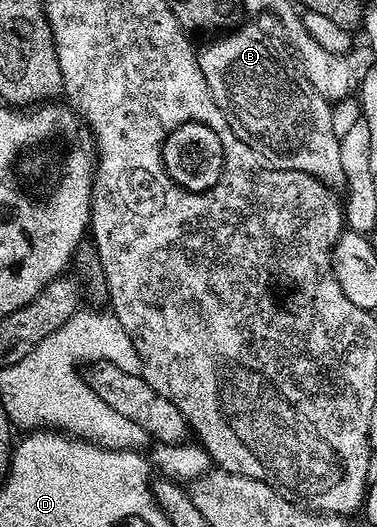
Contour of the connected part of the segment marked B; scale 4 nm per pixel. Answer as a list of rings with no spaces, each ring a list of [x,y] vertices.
[[[243,25],[240,29],[234,29],[219,35],[216,41],[209,42],[203,50],[200,48],[197,56],[209,91],[217,107],[224,112],[237,139],[241,139],[241,143],[251,147],[258,157],[274,168],[308,173],[328,187],[345,186],[345,172],[341,169],[340,134],[337,131],[335,133],[332,102],[326,101],[315,90],[313,83],[309,83],[303,64],[299,62],[290,44],[283,42],[282,45],[273,34],[255,25]]]

